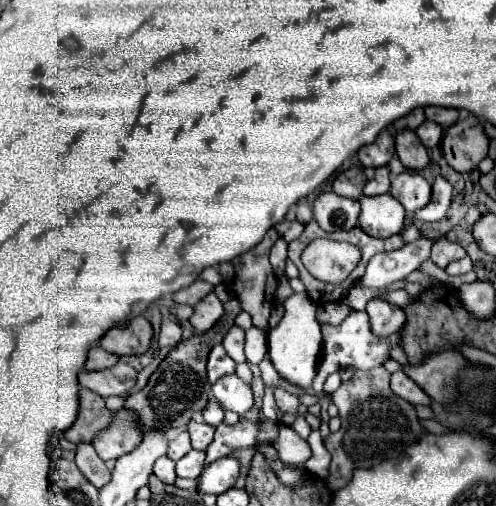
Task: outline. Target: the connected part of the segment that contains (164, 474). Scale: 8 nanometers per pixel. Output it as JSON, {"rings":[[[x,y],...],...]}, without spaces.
{"rings":[[[168,456],[158,458],[156,464],[154,464],[154,474],[156,474],[162,482],[166,482],[166,484],[174,484],[174,480],[176,480],[174,462],[172,462]]]}

